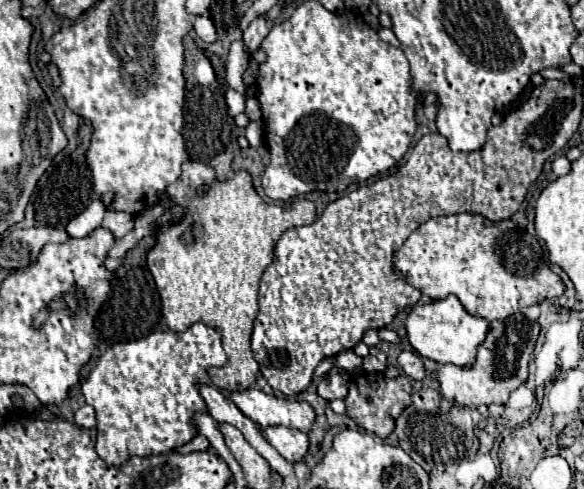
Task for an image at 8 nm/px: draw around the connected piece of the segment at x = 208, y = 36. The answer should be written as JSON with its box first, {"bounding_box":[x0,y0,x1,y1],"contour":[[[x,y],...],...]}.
{"bounding_box":[194,17,216,43],"contour":[[[196,17],[194,19],[194,31],[206,43],[214,43],[216,41],[216,29],[214,29],[212,21],[206,19],[206,17]]]}

